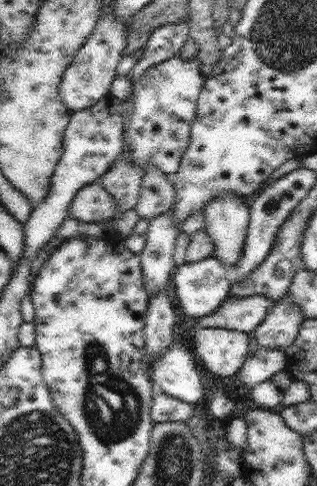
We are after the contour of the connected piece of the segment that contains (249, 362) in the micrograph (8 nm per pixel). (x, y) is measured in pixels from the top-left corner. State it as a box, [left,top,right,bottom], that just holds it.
[238,346,287,389]

